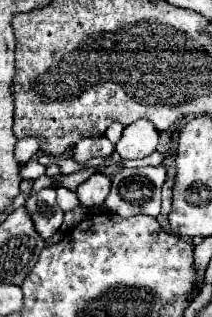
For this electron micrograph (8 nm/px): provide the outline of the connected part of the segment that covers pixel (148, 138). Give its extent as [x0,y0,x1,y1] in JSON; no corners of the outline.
[116,119,158,159]

